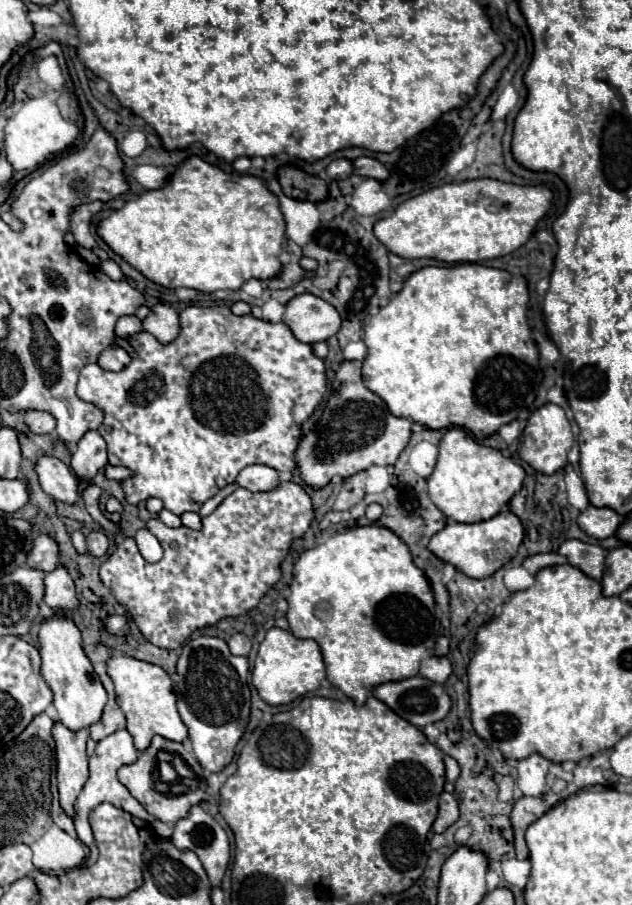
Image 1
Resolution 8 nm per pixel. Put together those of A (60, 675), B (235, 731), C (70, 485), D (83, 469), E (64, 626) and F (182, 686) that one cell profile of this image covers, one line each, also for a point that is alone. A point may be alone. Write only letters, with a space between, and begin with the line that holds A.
A E
B F
C
D

